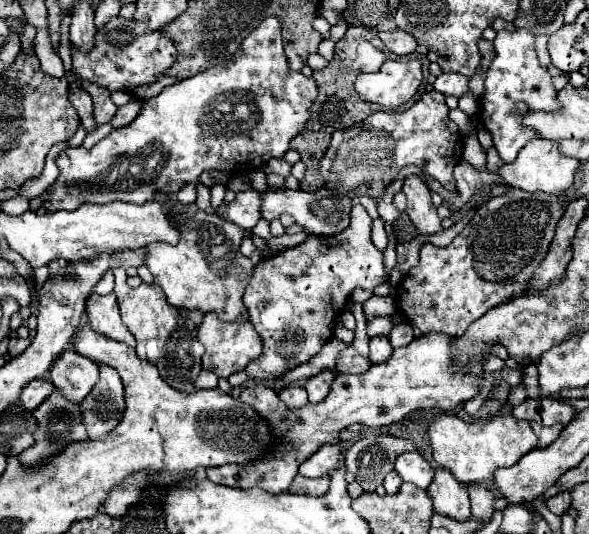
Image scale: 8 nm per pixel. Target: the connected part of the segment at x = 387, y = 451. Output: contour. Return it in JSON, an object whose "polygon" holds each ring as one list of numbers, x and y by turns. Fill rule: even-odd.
{"polygon":[[378,437,378,439,358,439,344,457,346,469,362,485,364,491,376,491,382,485,388,471,394,469,394,459,400,453,414,451,416,445,408,439,398,437]]}

